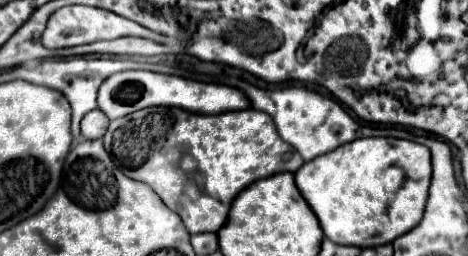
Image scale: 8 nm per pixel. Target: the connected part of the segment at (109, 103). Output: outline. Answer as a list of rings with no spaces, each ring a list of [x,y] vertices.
[[[124,70],[118,74],[112,74],[106,78],[98,90],[98,108],[110,118],[122,118],[126,114],[138,112],[140,108],[150,106],[176,106],[184,108],[188,112],[200,112],[200,114],[222,114],[230,110],[244,110],[248,106],[248,98],[240,94],[234,86],[226,84],[212,84],[212,82],[196,82],[186,80],[182,76],[170,76],[170,74],[156,74],[146,70]]]

